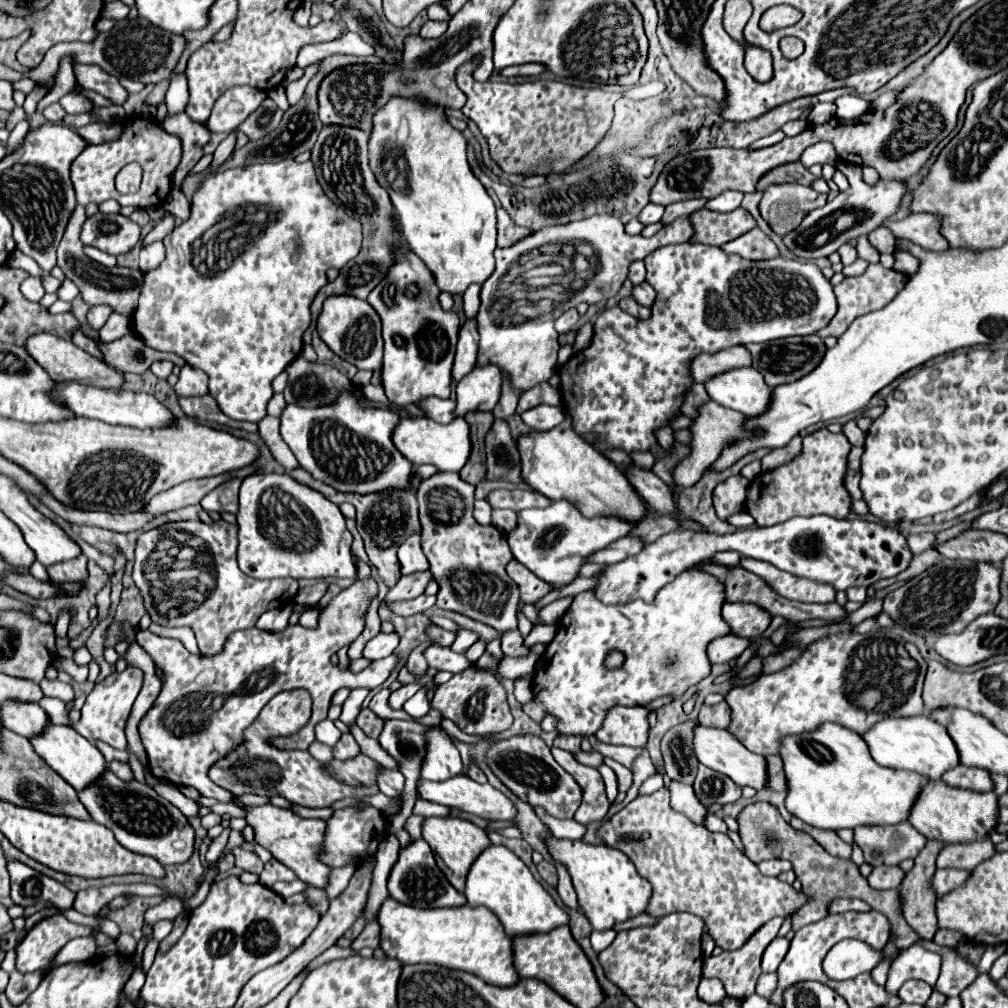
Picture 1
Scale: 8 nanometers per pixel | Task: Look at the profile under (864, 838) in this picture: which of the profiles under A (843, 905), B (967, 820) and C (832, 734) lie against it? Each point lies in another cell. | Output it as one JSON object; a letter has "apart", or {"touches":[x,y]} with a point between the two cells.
{"A":"apart","B":{"touches":[916,830]},"C":{"touches":[880,825]}}

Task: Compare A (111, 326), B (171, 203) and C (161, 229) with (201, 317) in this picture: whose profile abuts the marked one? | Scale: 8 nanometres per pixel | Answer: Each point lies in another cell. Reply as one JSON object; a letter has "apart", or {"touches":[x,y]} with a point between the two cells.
{"A":{"touches":[132,325]},"B":{"touches":[189,213]},"C":{"touches":[169,233]}}

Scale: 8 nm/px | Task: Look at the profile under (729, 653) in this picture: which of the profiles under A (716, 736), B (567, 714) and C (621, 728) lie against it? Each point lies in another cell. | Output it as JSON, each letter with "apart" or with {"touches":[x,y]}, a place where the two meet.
{"A":"apart","B":{"touches":[712,641]},"C":"apart"}

